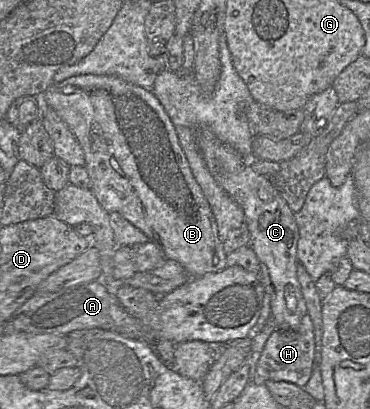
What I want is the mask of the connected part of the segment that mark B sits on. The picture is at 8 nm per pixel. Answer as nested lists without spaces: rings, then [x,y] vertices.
[[[92,74],[78,75],[69,77],[58,83],[54,82],[42,94],[41,103],[43,106],[48,106],[56,112],[56,114],[74,134],[83,149],[85,157],[84,167],[90,179],[89,190],[93,193],[100,206],[106,212],[109,214],[117,213],[138,228],[147,236],[149,241],[152,241],[161,249],[166,260],[174,260],[178,262],[186,270],[190,278],[200,277],[208,273],[219,272],[227,266],[227,254],[223,250],[223,242],[221,242],[218,237],[217,224],[210,205],[193,177],[171,119],[151,89],[134,85],[117,76]]]

